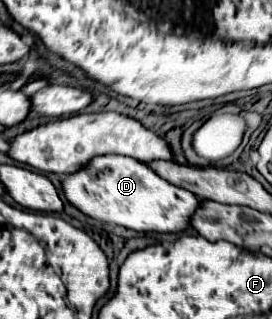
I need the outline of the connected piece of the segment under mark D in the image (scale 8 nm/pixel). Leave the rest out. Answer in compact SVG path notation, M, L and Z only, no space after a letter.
M115 154L91 158L87 168L67 174L61 180L61 188L65 198L85 216L137 232L181 232L189 228L191 214L199 206L199 198L189 190L181 190L157 178L149 166L135 158Z

